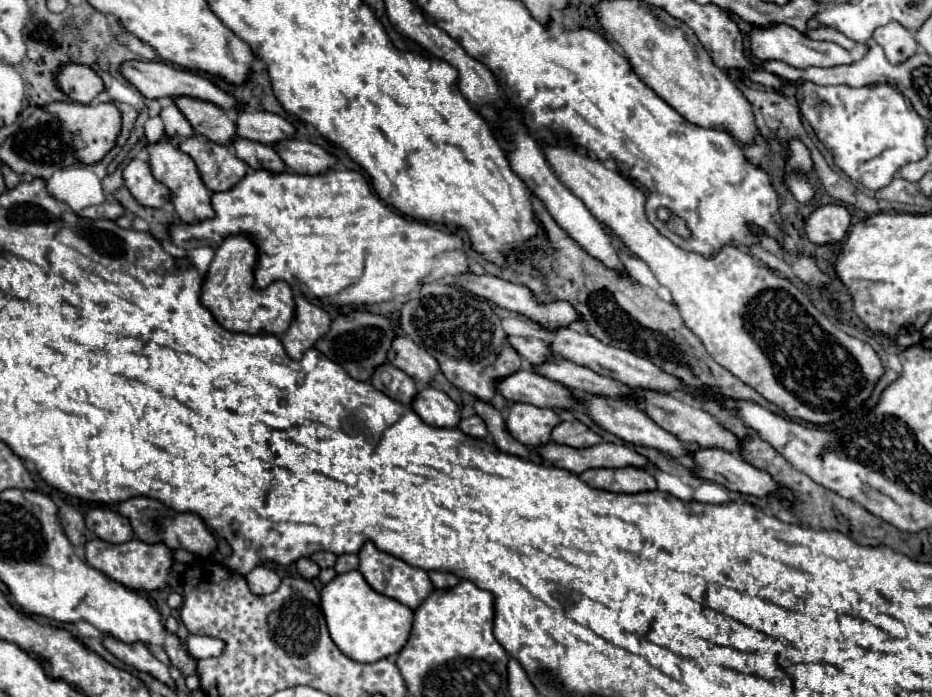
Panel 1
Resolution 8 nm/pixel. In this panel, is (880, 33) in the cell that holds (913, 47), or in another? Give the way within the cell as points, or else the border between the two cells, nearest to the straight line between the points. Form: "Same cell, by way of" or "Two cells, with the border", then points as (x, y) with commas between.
Same cell, by way of (896, 33)

